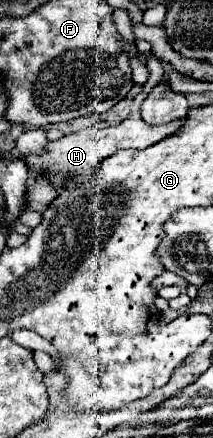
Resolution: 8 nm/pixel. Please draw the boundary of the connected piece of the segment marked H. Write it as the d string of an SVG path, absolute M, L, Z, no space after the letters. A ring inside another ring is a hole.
M151 56L146 66L150 71L150 76L142 87L142 91L131 101L131 113L125 121L121 121L119 125L109 127L109 129L89 127L89 129L83 129L83 131L65 135L63 139L59 139L55 143L49 143L47 145L47 151L43 155L39 155L39 157L23 157L27 161L27 165L33 167L33 169L39 169L39 171L49 173L51 179L53 179L53 183L55 183L55 187L59 187L59 189L71 189L71 187L81 185L89 175L93 175L93 171L99 167L99 163L103 159L115 155L117 151L123 151L123 149L139 149L139 151L143 151L149 145L159 143L161 139L177 133L183 127L185 117L183 119L175 119L175 121L165 123L165 125L149 125L149 123L145 123L141 119L140 108L144 98L162 80L164 75L161 62L156 57ZM55 173L59 173L59 175L55 175Z

